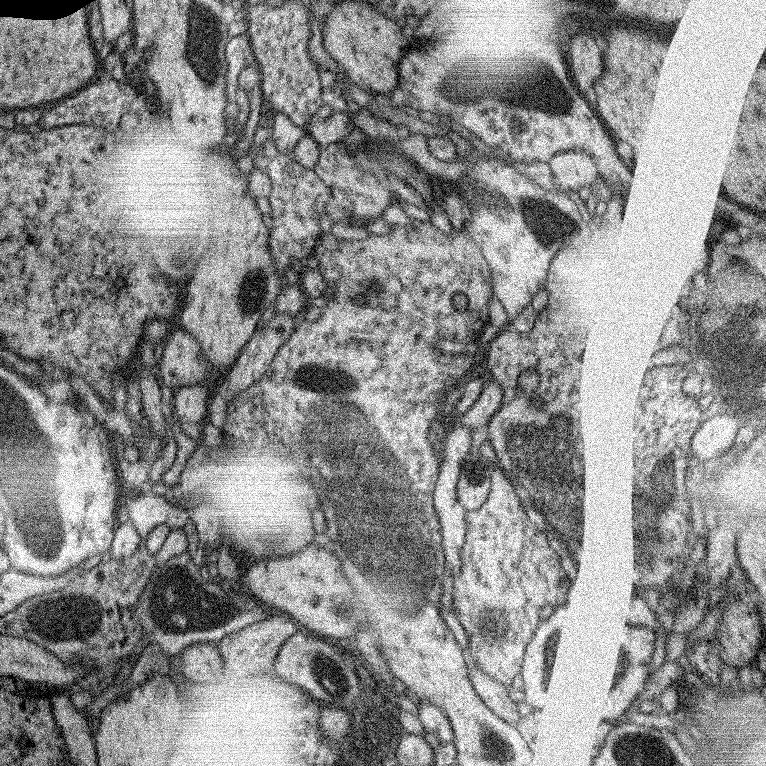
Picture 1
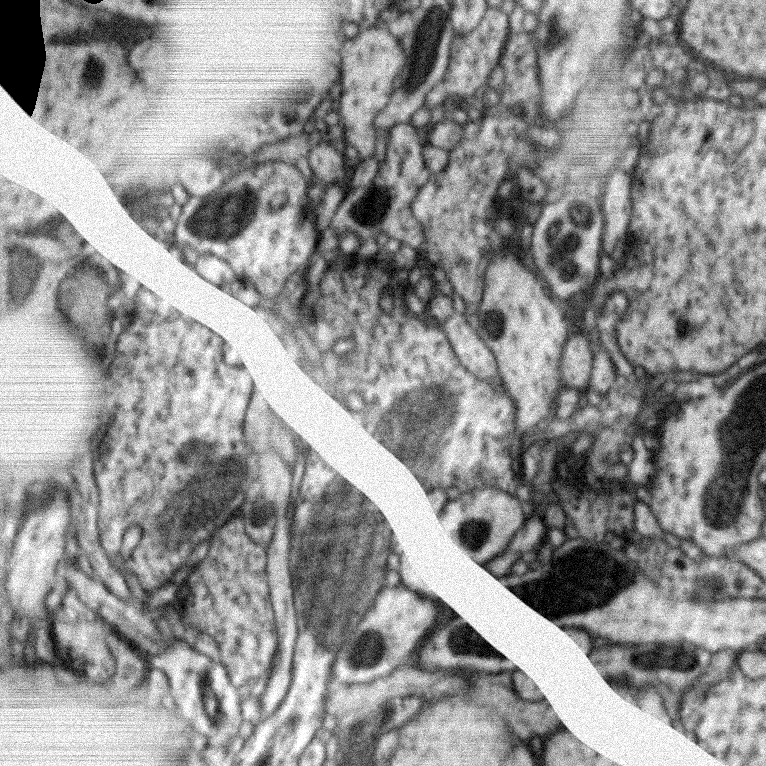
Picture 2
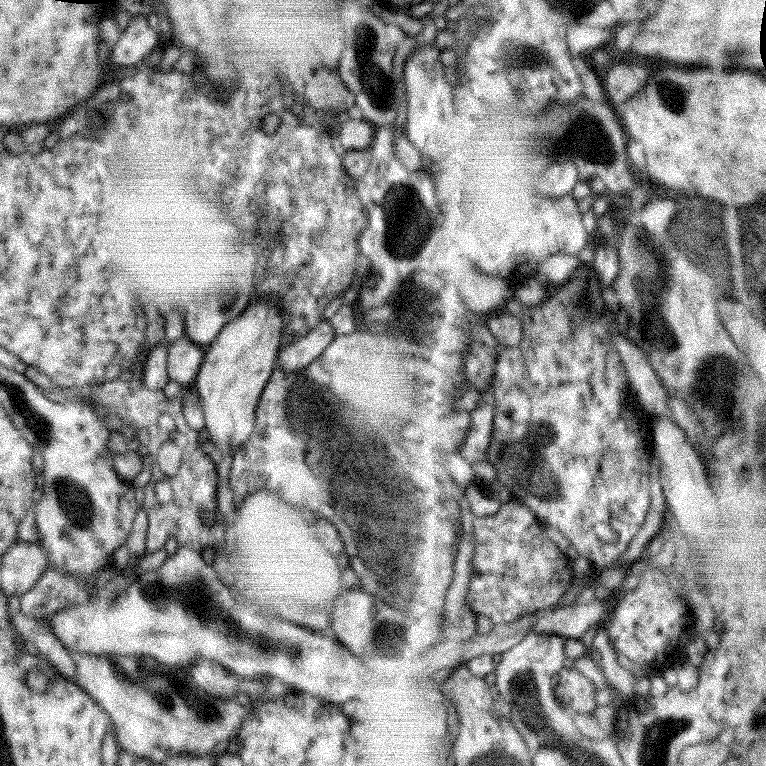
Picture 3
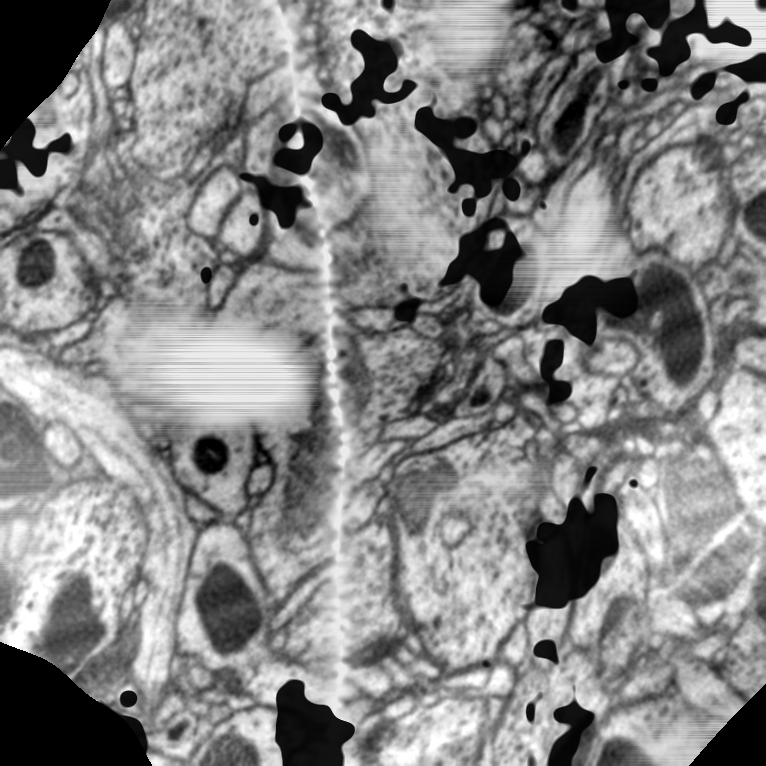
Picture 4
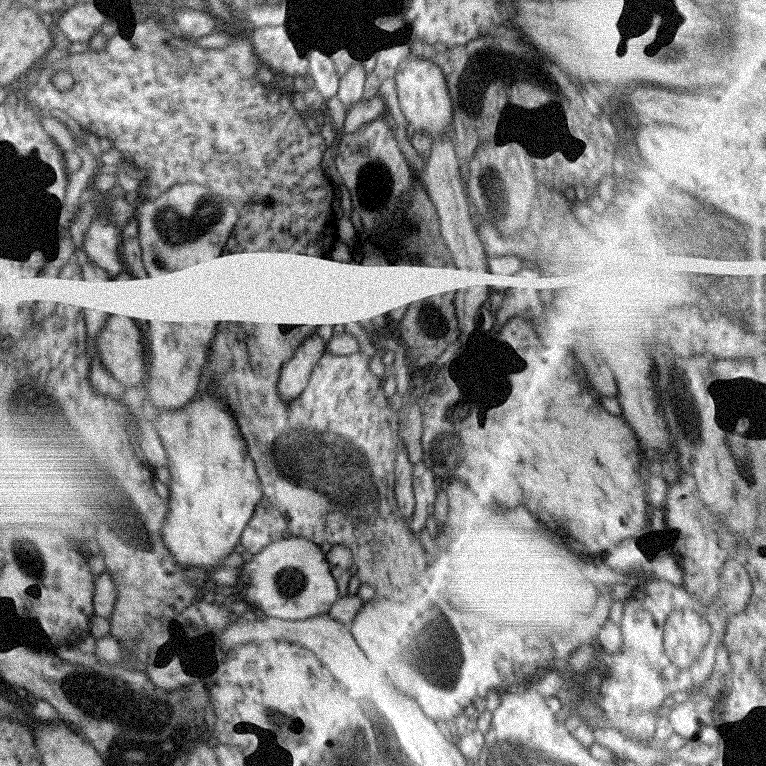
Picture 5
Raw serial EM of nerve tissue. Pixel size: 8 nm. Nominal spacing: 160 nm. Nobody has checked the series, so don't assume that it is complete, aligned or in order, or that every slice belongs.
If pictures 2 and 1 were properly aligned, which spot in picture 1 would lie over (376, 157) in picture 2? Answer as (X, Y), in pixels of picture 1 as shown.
(366, 144)

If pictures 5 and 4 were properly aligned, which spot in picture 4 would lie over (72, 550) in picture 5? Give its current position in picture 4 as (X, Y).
(71, 284)

